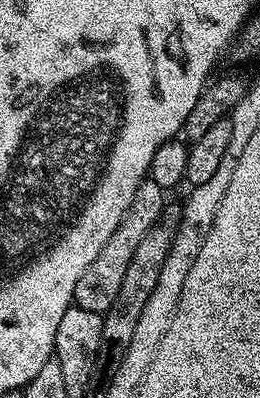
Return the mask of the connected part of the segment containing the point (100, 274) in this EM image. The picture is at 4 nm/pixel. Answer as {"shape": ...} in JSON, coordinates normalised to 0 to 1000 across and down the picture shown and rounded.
{"shape":[[[585,457],[542,460],[523,475],[523,495],[508,495],[508,515],[485,528],[485,543],[462,555],[446,585],[415,595],[415,616],[385,626],[385,646],[338,666],[323,696],[292,706],[285,729],[285,761],[308,776],[338,776],[354,786],[392,791],[423,774],[431,756],[446,756],[446,736],[462,736],[462,714],[477,709],[477,686],[492,678],[508,643],[523,638],[523,623],[538,606],[554,606],[554,585],[585,575],[623,545],[627,528],[646,508],[631,495],[631,472]]]}

